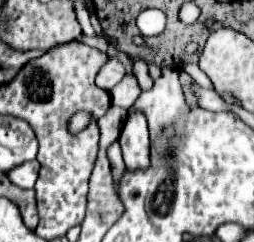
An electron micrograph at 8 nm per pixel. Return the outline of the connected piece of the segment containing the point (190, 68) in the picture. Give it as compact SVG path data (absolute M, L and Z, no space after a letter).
M188 64L182 68L182 71L188 73L196 83L199 85L213 90L213 84L211 83L211 80L201 71L199 66L197 64Z

